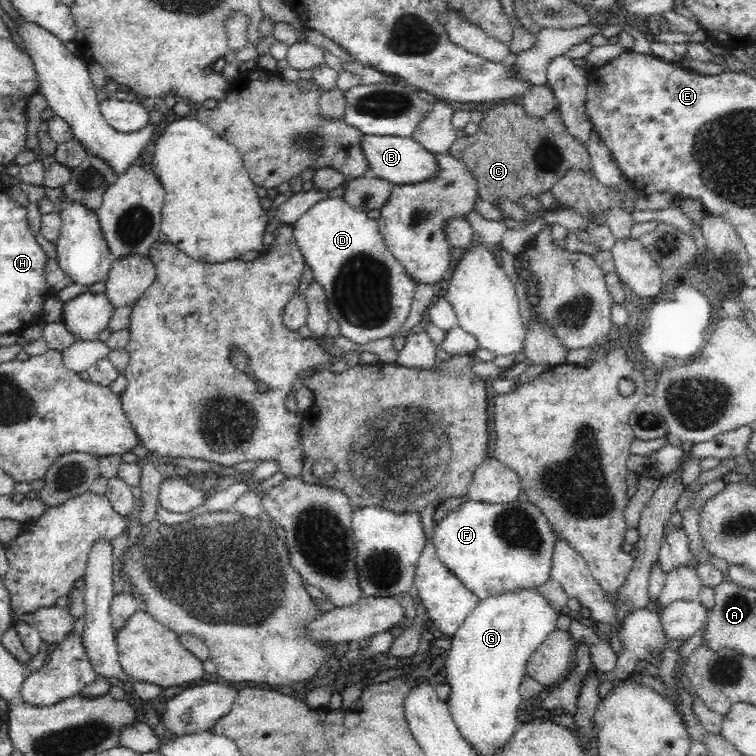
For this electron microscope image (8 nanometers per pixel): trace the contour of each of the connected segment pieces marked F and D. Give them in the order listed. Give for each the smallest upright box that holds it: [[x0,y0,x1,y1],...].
[[431,499,554,601],[293,197,417,344]]

